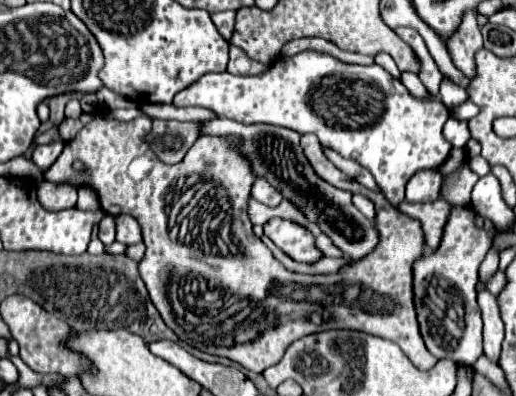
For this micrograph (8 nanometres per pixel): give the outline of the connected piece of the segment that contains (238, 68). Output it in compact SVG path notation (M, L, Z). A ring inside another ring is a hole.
M230 47L230 63L227 65L227 71L234 75L258 75L266 69L266 65L256 63L250 59L246 53L242 53L240 47Z

